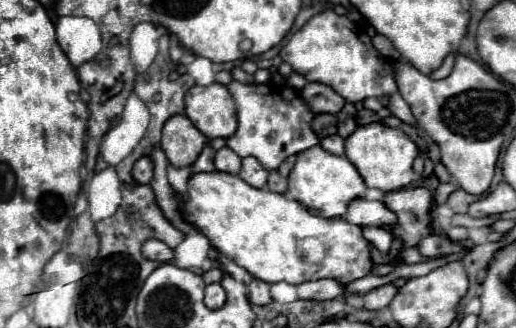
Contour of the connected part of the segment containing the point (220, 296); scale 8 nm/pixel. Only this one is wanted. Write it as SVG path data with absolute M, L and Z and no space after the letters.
M212 283L206 287L206 297L204 297L204 305L208 309L220 309L224 307L226 301L226 291L222 289L220 283Z

